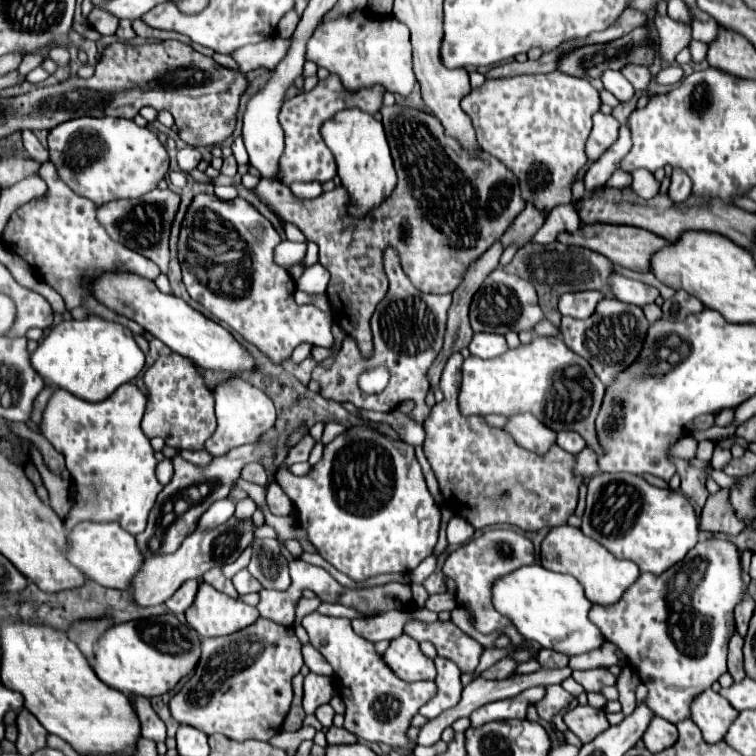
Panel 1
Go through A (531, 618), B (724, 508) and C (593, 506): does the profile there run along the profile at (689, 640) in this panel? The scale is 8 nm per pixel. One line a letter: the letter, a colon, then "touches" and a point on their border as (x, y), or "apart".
A: touches (595, 623)
B: touches (710, 537)
C: touches (672, 564)

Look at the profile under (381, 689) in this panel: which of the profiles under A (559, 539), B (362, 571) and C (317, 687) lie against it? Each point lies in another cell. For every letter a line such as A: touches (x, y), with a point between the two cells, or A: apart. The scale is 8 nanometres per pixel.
A: apart
B: apart
C: touches (335, 684)

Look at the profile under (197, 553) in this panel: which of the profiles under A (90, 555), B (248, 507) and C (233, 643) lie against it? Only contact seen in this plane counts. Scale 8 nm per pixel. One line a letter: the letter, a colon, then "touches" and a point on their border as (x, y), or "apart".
A: touches (137, 575)
B: touches (240, 518)
C: apart

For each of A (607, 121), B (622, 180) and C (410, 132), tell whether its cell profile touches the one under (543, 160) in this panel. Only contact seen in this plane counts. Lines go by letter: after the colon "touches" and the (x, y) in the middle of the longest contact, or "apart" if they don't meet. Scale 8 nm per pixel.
A: touches (589, 135)
B: apart
C: touches (507, 168)

